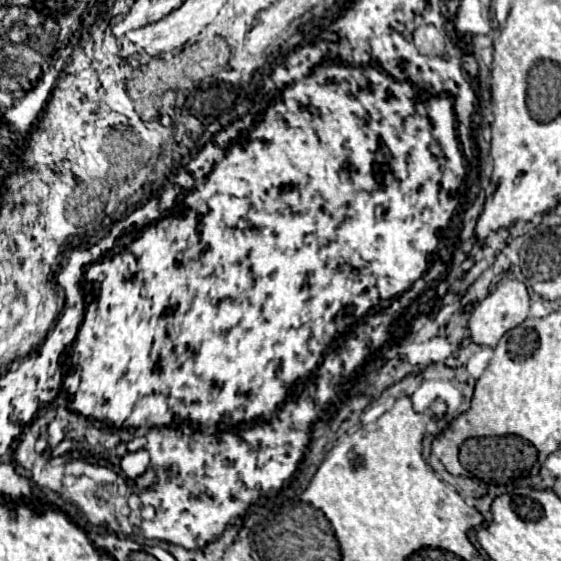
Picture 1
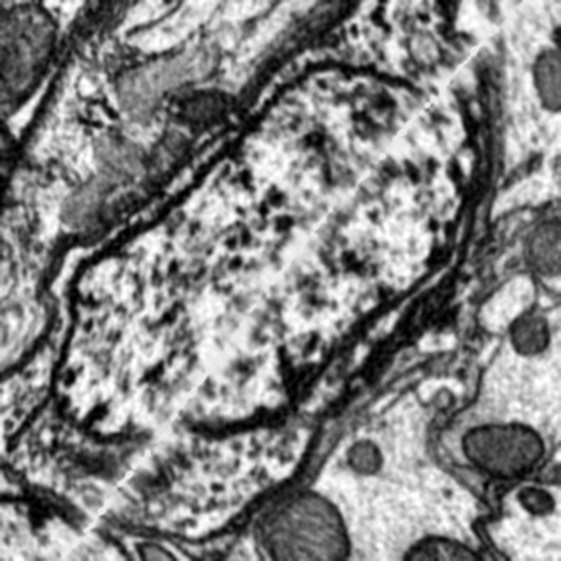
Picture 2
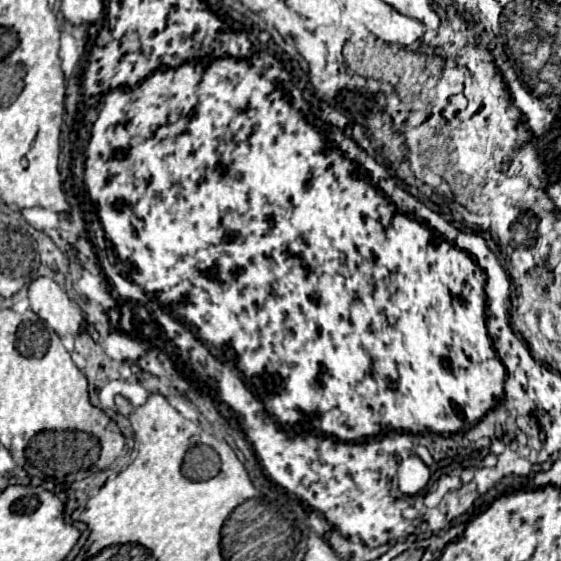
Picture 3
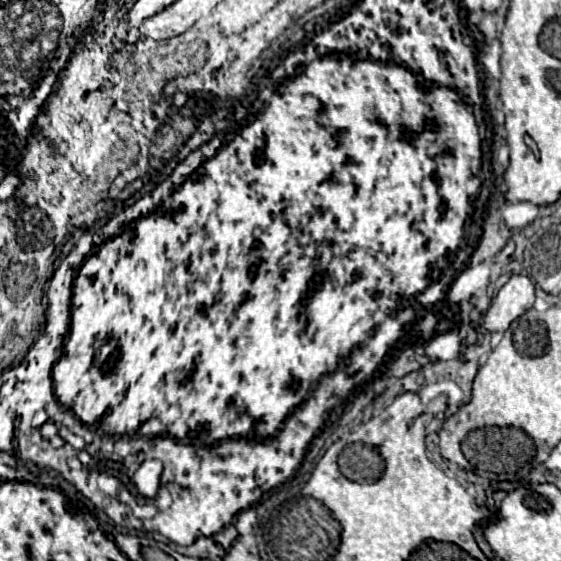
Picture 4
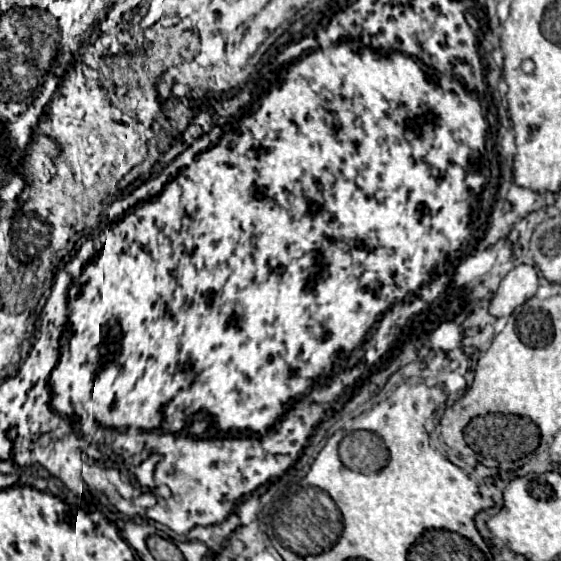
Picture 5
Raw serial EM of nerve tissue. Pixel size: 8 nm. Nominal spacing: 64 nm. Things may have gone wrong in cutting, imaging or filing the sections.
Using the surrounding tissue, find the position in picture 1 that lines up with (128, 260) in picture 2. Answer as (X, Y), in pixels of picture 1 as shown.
(133, 254)

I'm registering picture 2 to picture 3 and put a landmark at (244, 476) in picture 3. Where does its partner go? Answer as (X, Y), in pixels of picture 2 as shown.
(321, 470)

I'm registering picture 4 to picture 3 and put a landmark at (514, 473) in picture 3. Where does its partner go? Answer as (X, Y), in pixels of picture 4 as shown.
(46, 473)

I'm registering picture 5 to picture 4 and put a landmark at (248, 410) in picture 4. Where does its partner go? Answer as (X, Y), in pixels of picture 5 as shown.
(249, 400)

